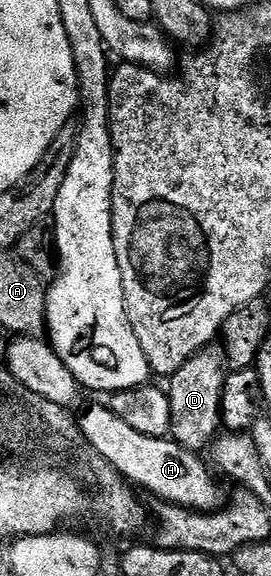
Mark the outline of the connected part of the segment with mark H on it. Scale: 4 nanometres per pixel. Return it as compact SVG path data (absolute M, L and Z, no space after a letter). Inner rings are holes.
M107 405L92 406L84 415L79 415L80 430L86 436L86 440L90 440L90 444L94 444L94 448L102 456L106 456L106 460L115 468L122 478L128 479L133 487L149 490L152 494L164 498L165 503L173 506L187 506L193 510L201 512L211 512L221 505L220 486L212 479L213 471L204 467L204 462L193 451L179 446L172 441L171 437L155 438L154 436L146 436L142 432L138 432L134 428L130 428L130 424L126 424L126 420L122 420Z

